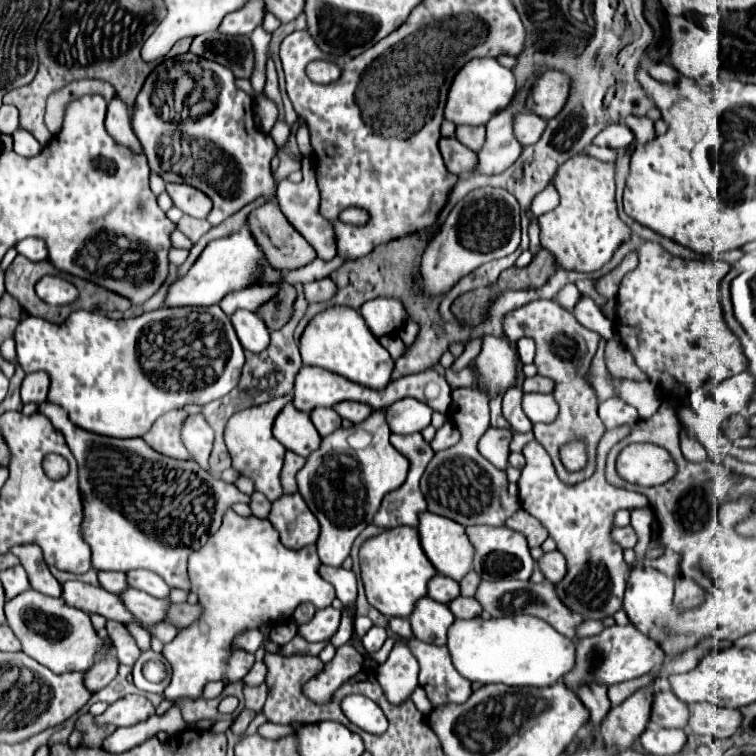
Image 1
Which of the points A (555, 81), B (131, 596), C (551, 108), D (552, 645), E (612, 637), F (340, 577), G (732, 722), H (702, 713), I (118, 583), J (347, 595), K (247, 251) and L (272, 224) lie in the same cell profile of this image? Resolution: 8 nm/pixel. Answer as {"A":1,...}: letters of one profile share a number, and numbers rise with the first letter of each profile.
{"A":1,"B":2,"C":1,"D":3,"E":4,"F":5,"G":6,"H":6,"I":7,"J":5,"K":8,"L":9}

